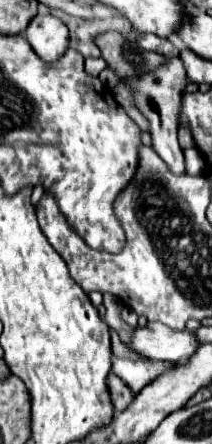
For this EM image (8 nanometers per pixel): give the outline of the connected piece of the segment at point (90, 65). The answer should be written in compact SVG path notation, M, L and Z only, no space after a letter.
M85 57L85 71L89 75L99 75L105 67L107 67L107 63L101 57Z

